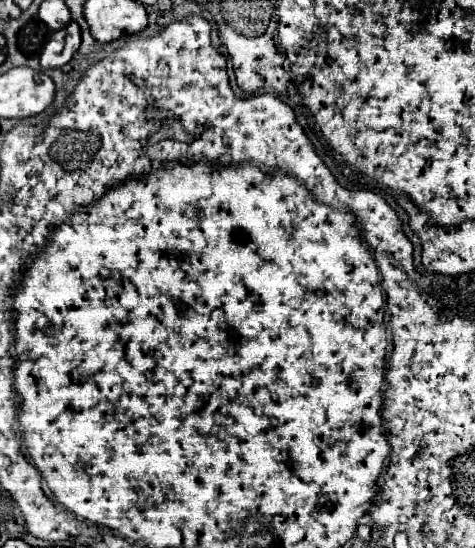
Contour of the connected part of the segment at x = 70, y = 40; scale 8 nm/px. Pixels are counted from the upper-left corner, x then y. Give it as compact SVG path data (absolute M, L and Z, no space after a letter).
M76 22L56 30L40 52L40 66L42 68L60 68L72 60L80 46L80 28Z

